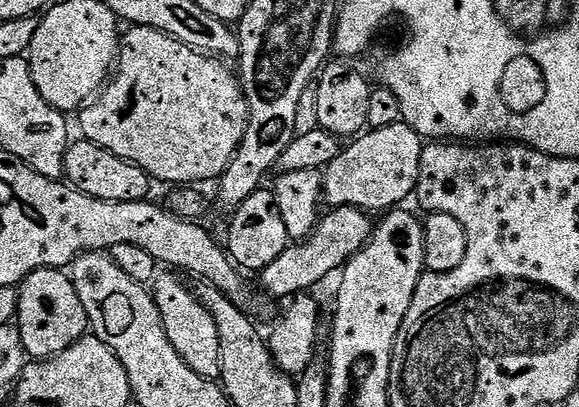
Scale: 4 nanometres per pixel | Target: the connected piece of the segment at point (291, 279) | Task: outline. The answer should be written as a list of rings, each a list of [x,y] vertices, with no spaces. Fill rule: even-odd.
[[[356,207],[329,209],[320,219],[315,230],[304,241],[290,244],[270,266],[259,273],[259,287],[269,297],[287,301],[301,294],[311,293],[315,284],[320,284],[328,275],[339,273],[352,257],[368,244],[374,227],[373,219],[367,212]]]

